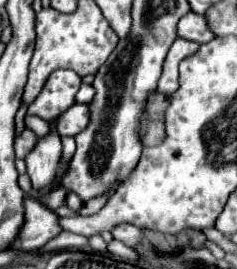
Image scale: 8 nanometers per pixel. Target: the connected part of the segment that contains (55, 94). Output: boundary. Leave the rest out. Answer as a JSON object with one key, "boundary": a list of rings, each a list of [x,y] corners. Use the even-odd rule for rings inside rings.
{"boundary":[[[55,70],[47,78],[43,90],[29,106],[27,114],[35,114],[47,122],[55,122],[65,110],[75,104],[75,94],[79,92],[81,76],[73,70]]]}

